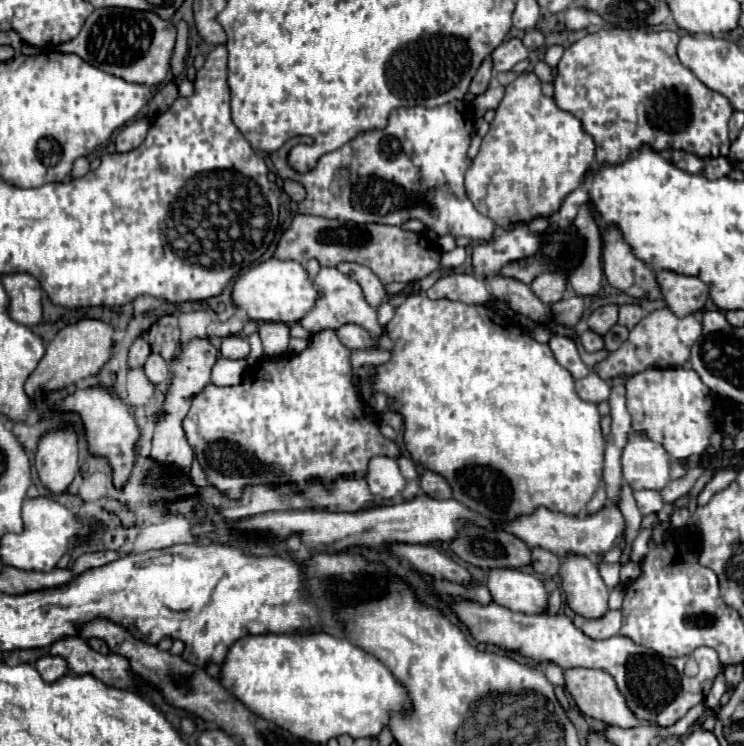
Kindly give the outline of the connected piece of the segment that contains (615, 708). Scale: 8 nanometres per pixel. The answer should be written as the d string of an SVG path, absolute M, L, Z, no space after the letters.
M570 668L564 672L566 674L566 690L570 692L570 696L574 698L574 702L578 704L578 708L582 710L582 714L592 716L594 720L600 720L604 724L612 724L612 726L620 726L620 728L634 728L640 724L654 724L654 722L642 722L640 718L636 718L636 714L630 710L630 706L626 704L624 694L618 690L616 680L606 674L604 670L588 670L588 668Z

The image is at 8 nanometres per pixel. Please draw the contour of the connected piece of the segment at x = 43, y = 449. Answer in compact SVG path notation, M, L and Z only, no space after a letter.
M72 428L48 432L38 442L38 478L50 494L64 494L78 472L78 438Z

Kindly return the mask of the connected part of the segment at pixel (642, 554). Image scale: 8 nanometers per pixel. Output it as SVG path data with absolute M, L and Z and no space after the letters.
M650 526L650 528L644 528L640 534L638 534L638 538L634 540L634 544L632 544L632 552L630 552L630 560L634 560L634 562L642 562L644 558L646 558L646 554L648 554L648 544L650 544L650 536L652 536L652 530L654 530L654 526Z

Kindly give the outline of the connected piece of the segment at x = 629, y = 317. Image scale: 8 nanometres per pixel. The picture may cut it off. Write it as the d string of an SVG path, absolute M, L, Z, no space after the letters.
M624 304L624 306L620 306L620 320L618 320L618 324L624 324L624 326L632 328L642 318L644 318L644 310L638 304Z

